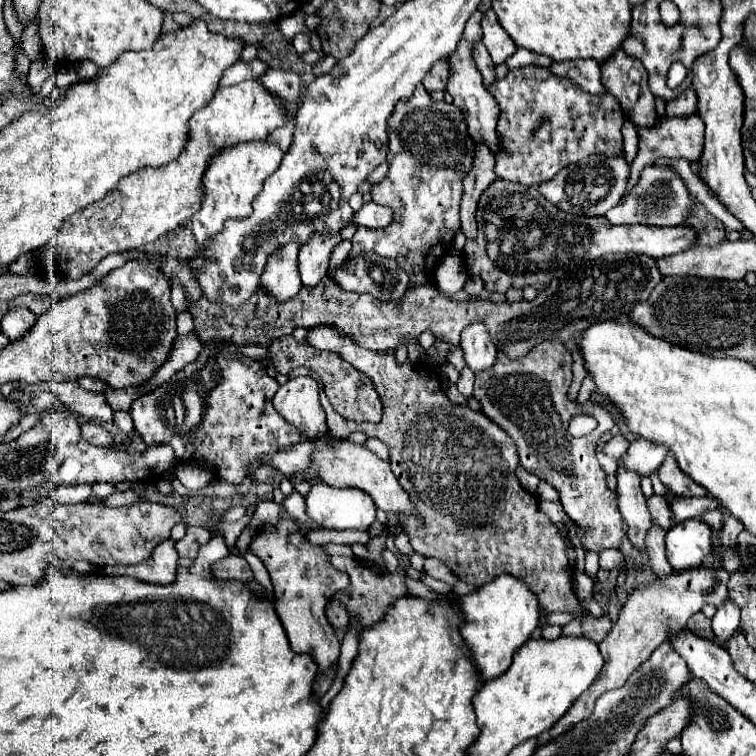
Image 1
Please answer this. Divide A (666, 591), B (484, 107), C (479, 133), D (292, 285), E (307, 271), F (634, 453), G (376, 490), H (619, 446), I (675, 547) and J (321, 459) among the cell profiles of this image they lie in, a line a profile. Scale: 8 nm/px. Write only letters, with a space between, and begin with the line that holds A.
A
B C
D
E
F
G J
H
I

